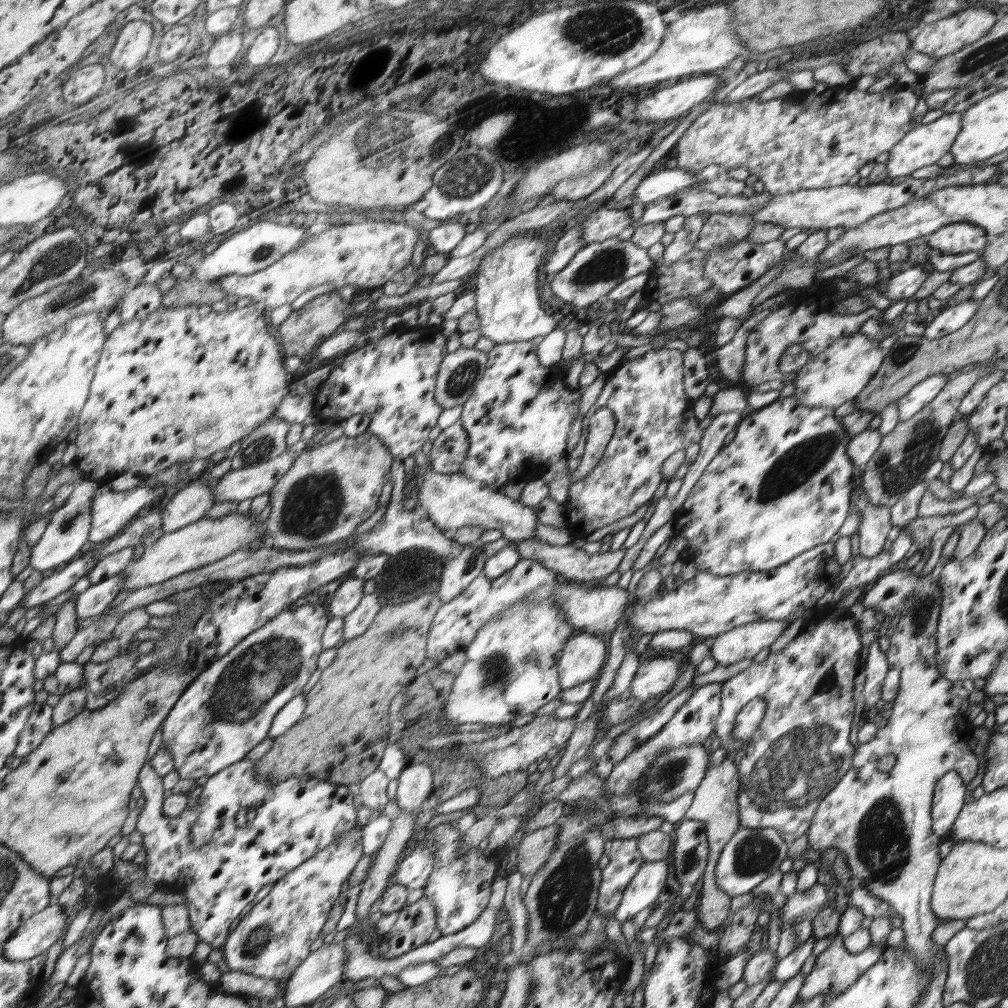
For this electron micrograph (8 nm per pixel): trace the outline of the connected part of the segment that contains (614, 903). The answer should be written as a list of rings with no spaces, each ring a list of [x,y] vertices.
[[[639,838],[612,839],[605,842],[605,856],[608,856],[610,862],[602,870],[601,896],[598,903],[598,914],[602,917],[614,916],[616,908],[622,900],[624,889],[630,884],[634,875],[642,867],[645,858],[642,856],[639,845]]]

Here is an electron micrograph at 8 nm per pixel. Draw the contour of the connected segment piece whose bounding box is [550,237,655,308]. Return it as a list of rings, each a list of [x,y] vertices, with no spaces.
[[[615,237],[582,248],[573,260],[568,262],[568,266],[560,270],[560,274],[550,282],[550,290],[562,301],[574,307],[589,307],[623,280],[645,273],[653,265],[655,262],[650,260],[646,249],[638,248],[631,241]]]

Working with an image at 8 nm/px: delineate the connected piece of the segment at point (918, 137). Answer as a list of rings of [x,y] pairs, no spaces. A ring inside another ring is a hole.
[[[951,112],[944,113],[928,124],[919,124],[889,152],[889,158],[886,161],[888,179],[913,174],[920,168],[929,167],[931,164],[938,162],[944,154],[948,154],[952,150],[956,138],[961,132],[962,123],[964,123],[963,112]]]

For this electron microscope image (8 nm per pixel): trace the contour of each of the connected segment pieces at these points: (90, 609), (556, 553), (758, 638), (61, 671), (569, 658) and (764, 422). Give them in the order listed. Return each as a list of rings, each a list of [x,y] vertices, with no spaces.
[[[118,574],[92,585],[86,592],[77,598],[77,611],[79,618],[97,618],[103,615],[110,604],[118,598],[122,587],[125,585],[125,576]]]
[[[501,537],[491,543],[478,542],[477,547],[480,547],[483,550],[484,556],[488,558],[490,555],[493,555],[508,545],[516,546],[519,555],[524,556],[524,559],[537,560],[544,568],[553,570],[558,576],[563,576],[567,580],[574,580],[576,584],[584,584],[586,587],[595,586],[607,576],[610,576],[610,574],[617,570],[618,565],[626,554],[624,547],[617,551],[608,550],[604,554],[589,554],[584,549],[577,549],[572,544],[550,545],[546,541],[536,539],[536,537],[529,538],[528,540],[508,540],[507,538]]]
[[[786,619],[756,621],[715,637],[710,657],[720,666],[734,664],[744,658],[754,658],[782,634],[791,622]]]
[[[62,663],[62,666],[59,666],[53,675],[45,678],[41,687],[51,694],[60,694],[62,697],[73,690],[86,687],[84,664]]]
[[[594,634],[573,636],[562,651],[556,668],[560,671],[561,690],[577,687],[600,672],[606,658],[606,642]]]
[[[790,397],[777,399],[767,406],[748,411],[735,428],[734,439],[722,447],[722,450],[714,456],[709,465],[704,469],[702,476],[689,492],[684,504],[675,512],[672,519],[674,529],[673,536],[681,535],[686,538],[686,550],[692,554],[692,564],[697,571],[705,570],[716,576],[728,576],[742,572],[758,572],[759,570],[771,571],[773,568],[786,564],[798,555],[809,551],[818,545],[828,543],[828,540],[838,532],[842,522],[848,514],[848,504],[851,504],[850,482],[852,482],[852,463],[849,459],[848,446],[850,436],[842,427],[841,419],[834,417],[834,408],[829,406],[802,406],[798,400]]]

